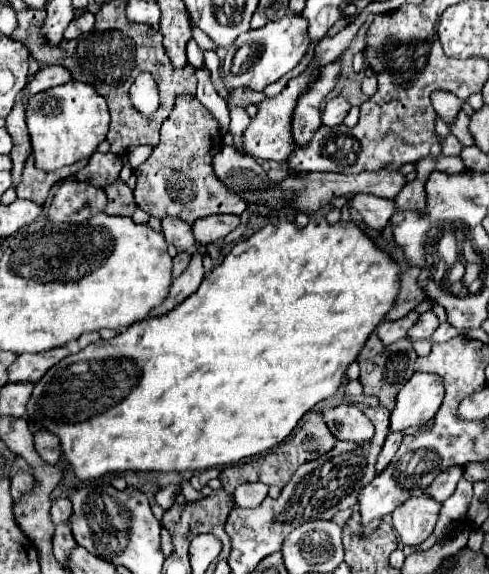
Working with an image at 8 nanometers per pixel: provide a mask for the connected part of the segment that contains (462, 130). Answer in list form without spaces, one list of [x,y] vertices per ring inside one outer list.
[[[459,111],[455,123],[449,127],[449,131],[459,139],[461,145],[473,145],[473,139],[471,139],[471,133],[469,133],[467,125],[469,125],[469,117],[463,111]]]

